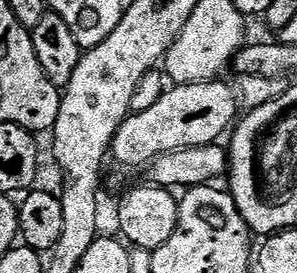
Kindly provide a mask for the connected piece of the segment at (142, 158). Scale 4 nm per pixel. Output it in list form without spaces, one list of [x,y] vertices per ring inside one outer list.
[[[213,81],[171,86],[160,97],[160,101],[156,101],[156,105],[152,105],[152,109],[144,109],[127,115],[114,138],[112,159],[115,159],[122,167],[146,169],[159,155],[167,155],[173,151],[188,149],[189,147],[203,147],[209,143],[218,143],[221,140],[221,135],[224,134],[223,136],[225,136],[235,126],[240,115],[240,112],[238,113],[238,107],[240,108],[239,92],[235,88],[233,91],[228,84],[222,82]]]

